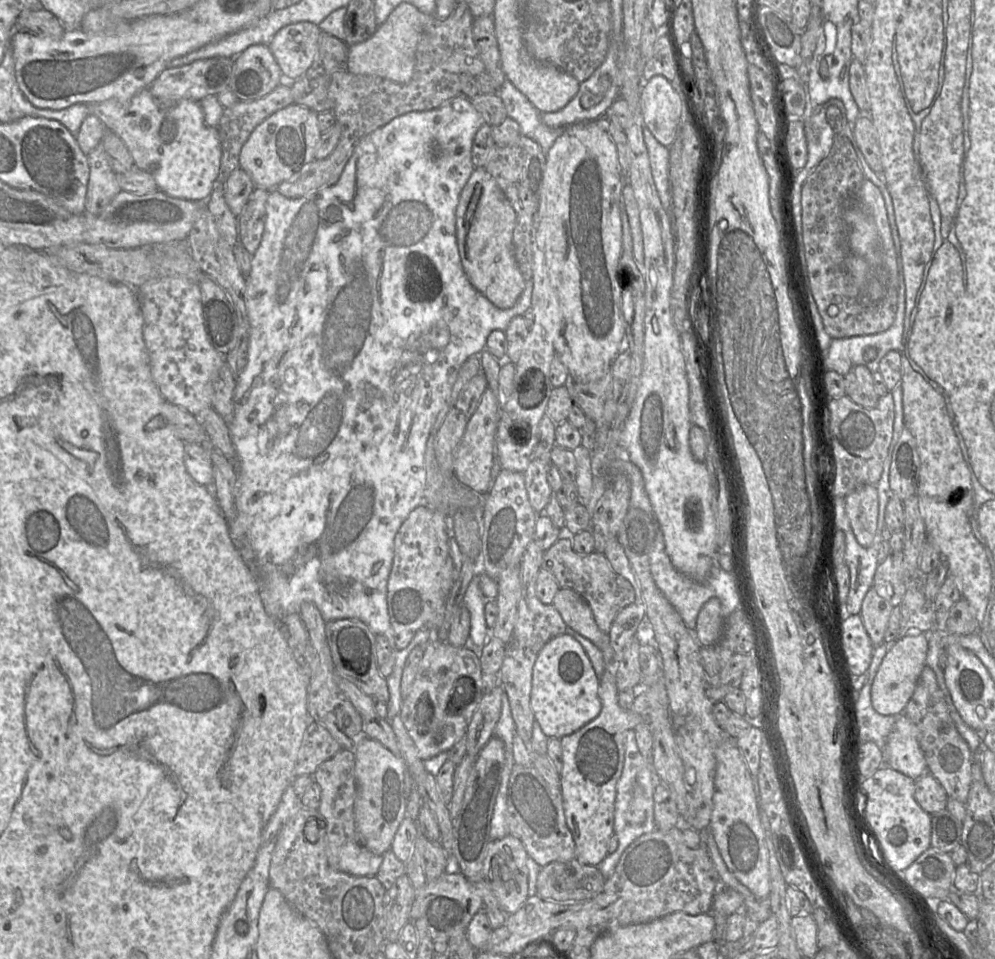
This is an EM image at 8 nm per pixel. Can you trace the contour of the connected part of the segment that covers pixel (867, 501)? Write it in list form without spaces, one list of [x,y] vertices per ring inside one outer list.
[[[864,485],[849,493],[843,499],[844,511],[857,542],[863,547],[873,544],[878,528],[878,493],[875,485]]]

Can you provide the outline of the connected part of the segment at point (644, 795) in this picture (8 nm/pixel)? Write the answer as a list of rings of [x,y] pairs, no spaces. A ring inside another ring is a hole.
[[[635,731],[626,733],[625,761],[621,777],[616,786],[614,833],[618,840],[617,849],[596,866],[605,879],[614,872],[622,853],[635,840],[656,830],[654,819],[654,792],[660,783],[653,762],[639,751]]]

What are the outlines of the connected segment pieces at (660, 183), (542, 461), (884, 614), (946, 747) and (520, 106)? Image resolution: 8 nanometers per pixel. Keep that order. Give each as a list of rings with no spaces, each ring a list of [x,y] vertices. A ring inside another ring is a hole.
[[[644,126],[644,142],[648,150],[651,172],[662,207],[670,211],[672,197],[669,186],[669,147],[659,143]]]
[[[540,456],[532,460],[523,472],[529,502],[540,515],[545,515],[544,509],[554,495],[554,491],[547,481],[547,473],[550,467],[549,456]]]
[[[874,588],[866,593],[860,610],[864,628],[874,646],[884,641],[884,633],[894,606],[879,596]]]
[[[925,666],[912,697],[900,714],[907,716],[918,728],[918,740],[927,771],[942,785],[948,798],[965,803],[973,781],[974,753],[958,732],[950,714],[950,705],[953,703],[948,690],[940,688],[935,672]]]
[[[505,80],[497,94],[503,101],[507,117],[515,120],[523,136],[535,140],[547,152],[562,132],[562,128],[552,128],[541,120],[541,113],[510,81]]]

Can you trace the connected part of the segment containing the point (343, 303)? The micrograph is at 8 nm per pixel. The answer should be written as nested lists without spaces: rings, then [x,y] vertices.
[[[458,95],[439,108],[428,111],[409,112],[407,114],[398,116],[386,125],[376,129],[375,131],[365,136],[356,145],[350,159],[344,167],[339,180],[334,185],[326,187],[308,196],[296,199],[286,198],[281,195],[276,189],[272,189],[270,191],[265,206],[266,219],[262,239],[258,249],[256,250],[254,255],[252,255],[251,269],[248,276],[246,277],[247,280],[245,300],[249,317],[248,356],[245,368],[243,369],[242,373],[236,378],[237,385],[235,388],[234,416],[232,421],[229,423],[232,435],[232,444],[234,446],[237,458],[237,512],[236,520],[230,523],[226,521],[226,525],[231,537],[233,538],[233,542],[237,550],[256,577],[259,594],[266,612],[276,622],[278,622],[280,626],[282,626],[283,619],[287,615],[298,614],[300,606],[303,603],[311,602],[318,608],[325,623],[328,621],[340,619],[358,619],[364,622],[376,636],[383,635],[388,639],[390,646],[394,649],[395,657],[393,672],[387,678],[389,690],[387,713],[388,720],[391,720],[395,716],[399,716],[402,708],[401,679],[409,654],[418,645],[426,644],[430,639],[432,639],[433,634],[436,633],[430,628],[421,629],[416,633],[416,635],[406,648],[402,650],[396,650],[395,648],[395,636],[390,623],[387,605],[387,582],[394,557],[395,535],[397,534],[399,528],[408,517],[410,512],[417,506],[423,505],[423,495],[427,476],[425,455],[428,441],[432,435],[434,425],[437,422],[440,413],[444,409],[449,399],[459,368],[469,357],[479,356],[485,350],[487,337],[492,331],[505,331],[513,318],[518,315],[523,315],[525,312],[530,310],[531,306],[531,295],[533,290],[533,282],[531,279],[526,281],[525,288],[522,294],[511,308],[499,309],[472,286],[461,265],[456,239],[455,213],[459,202],[460,193],[475,169],[471,161],[473,139],[478,129],[484,123],[484,119],[482,118],[480,113],[477,112],[477,110],[473,107],[470,100],[463,95]]]

